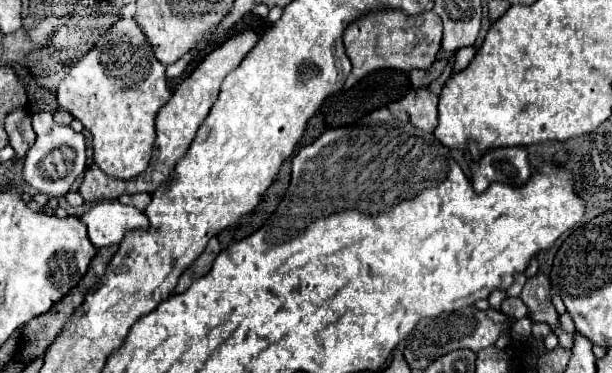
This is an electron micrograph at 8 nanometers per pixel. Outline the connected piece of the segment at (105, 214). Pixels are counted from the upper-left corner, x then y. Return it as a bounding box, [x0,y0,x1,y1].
[80,201,150,249]

